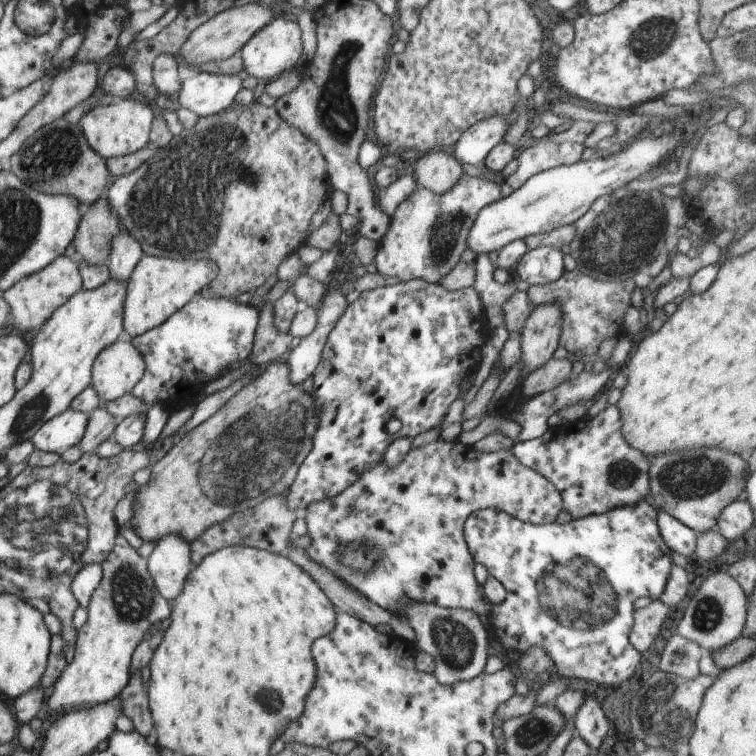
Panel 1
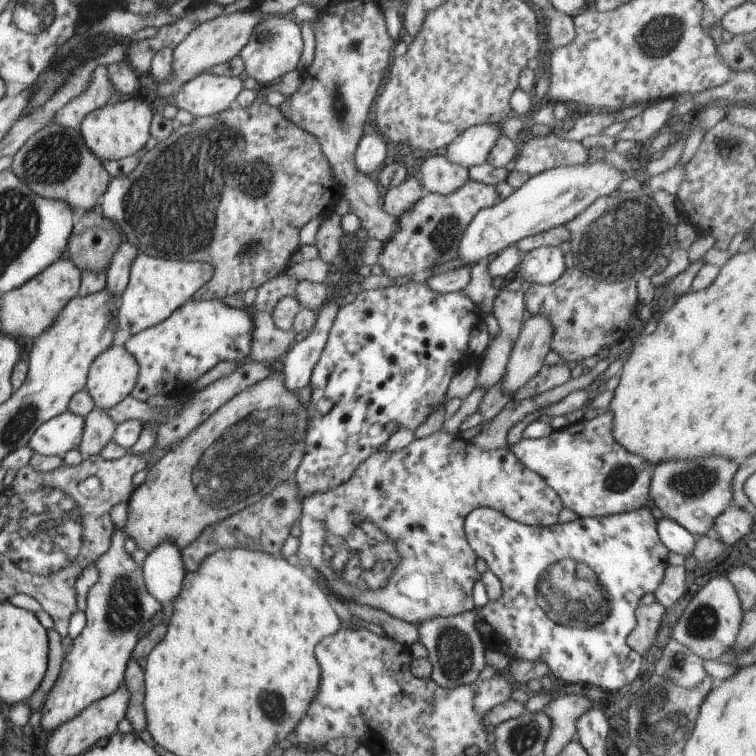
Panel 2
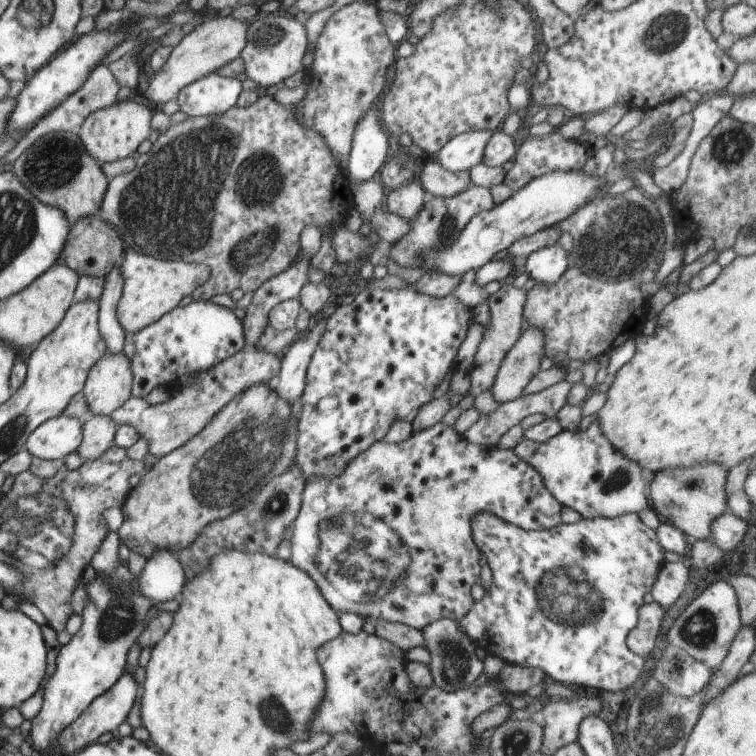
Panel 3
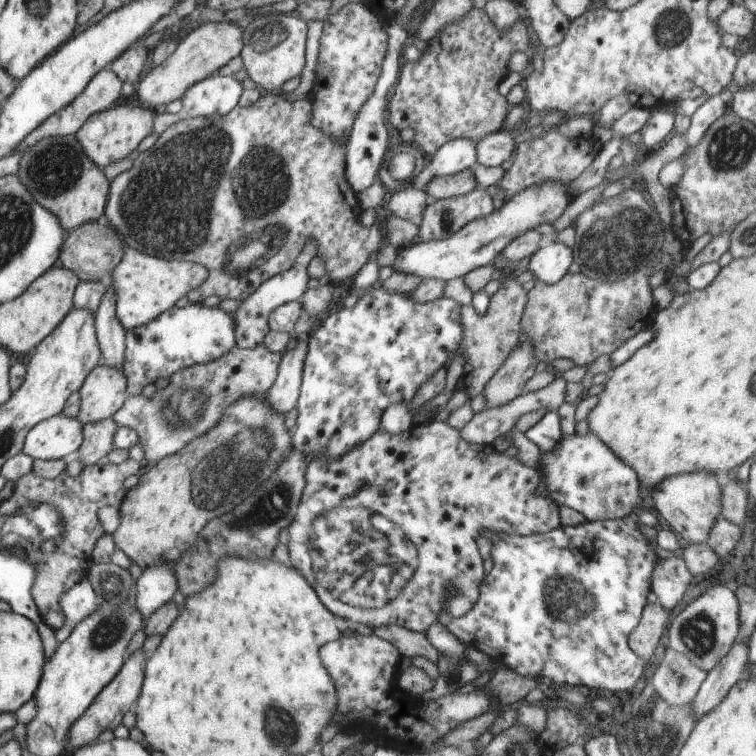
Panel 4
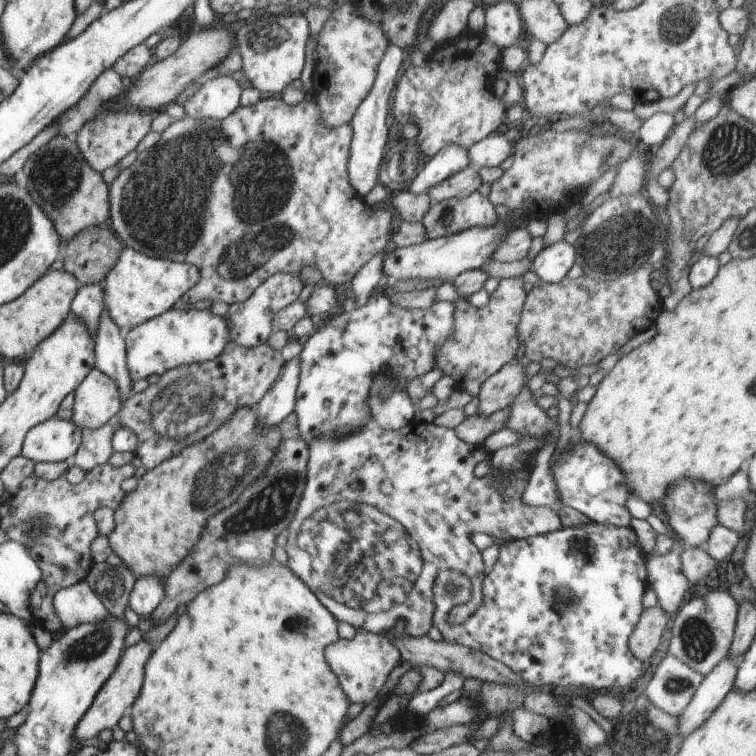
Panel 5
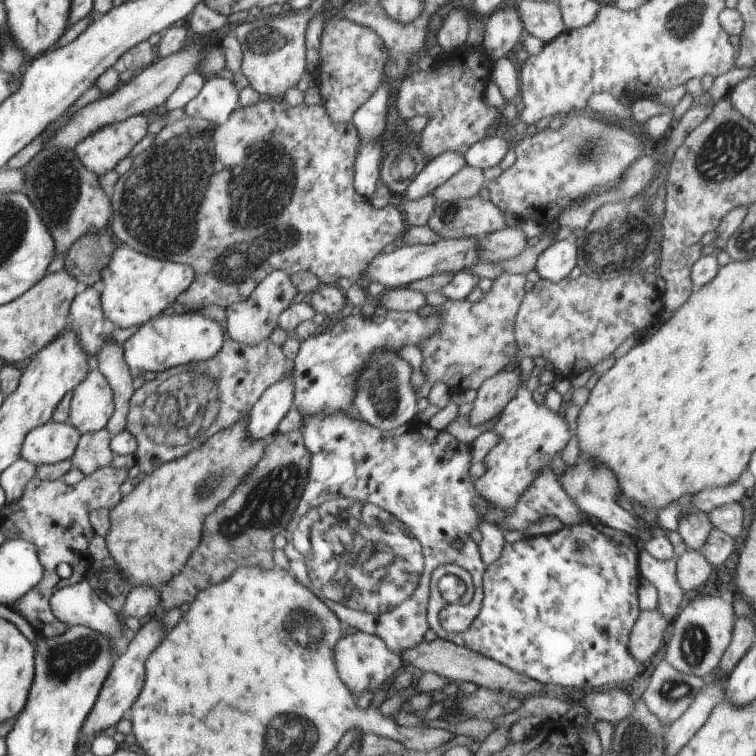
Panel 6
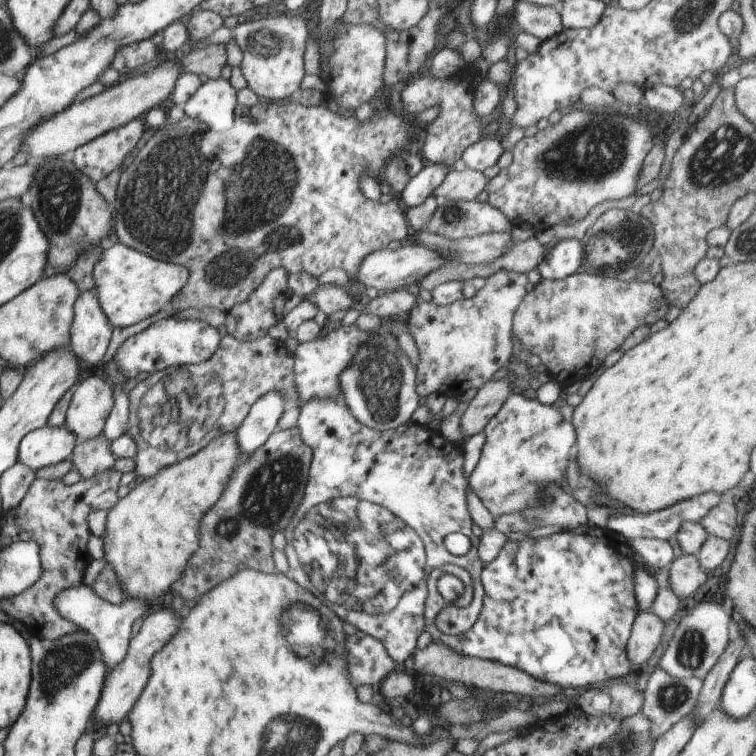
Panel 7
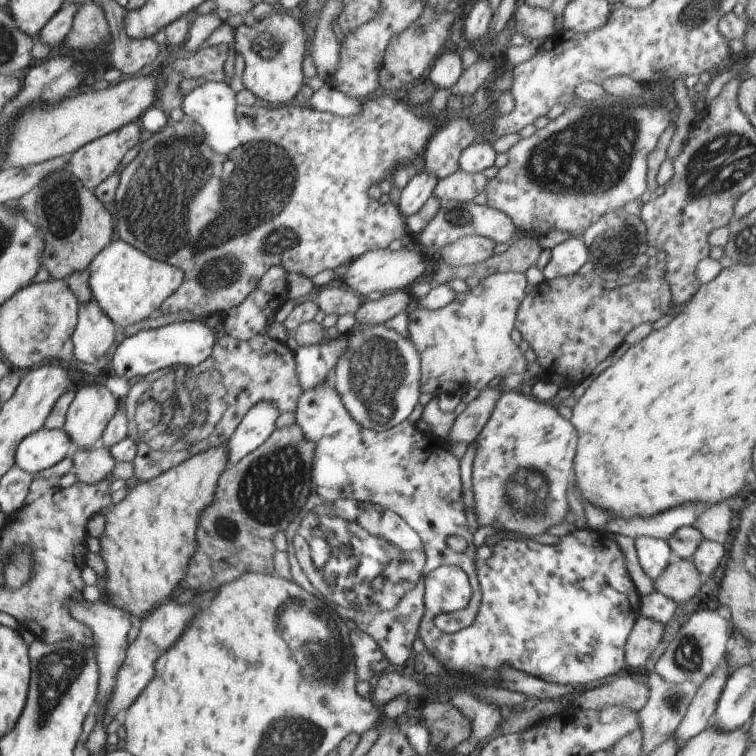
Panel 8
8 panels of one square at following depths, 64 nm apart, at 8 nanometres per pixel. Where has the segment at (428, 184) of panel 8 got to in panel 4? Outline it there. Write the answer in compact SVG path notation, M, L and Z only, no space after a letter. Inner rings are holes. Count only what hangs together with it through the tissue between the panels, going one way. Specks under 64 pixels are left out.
M471 138L452 139L431 158L426 158L425 168L410 183L417 189L424 189L432 177L453 175L477 164L477 144Z

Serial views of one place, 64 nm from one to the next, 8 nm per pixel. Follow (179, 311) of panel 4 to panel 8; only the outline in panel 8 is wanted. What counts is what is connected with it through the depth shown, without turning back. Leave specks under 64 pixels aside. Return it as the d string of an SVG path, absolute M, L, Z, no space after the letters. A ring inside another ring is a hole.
M201 321L172 322L154 329L141 330L117 343L111 352L115 374L125 376L130 385L142 380L148 373L170 368L172 365L201 366L211 355L216 334L209 324Z

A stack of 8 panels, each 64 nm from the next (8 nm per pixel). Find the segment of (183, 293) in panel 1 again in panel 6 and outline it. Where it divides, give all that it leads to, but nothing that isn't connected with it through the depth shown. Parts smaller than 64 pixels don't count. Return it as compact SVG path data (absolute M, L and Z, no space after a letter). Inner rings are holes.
M121 245L113 252L110 264L101 270L98 284L101 307L112 328L132 328L164 313L167 306L194 282L196 268L142 254L128 245Z

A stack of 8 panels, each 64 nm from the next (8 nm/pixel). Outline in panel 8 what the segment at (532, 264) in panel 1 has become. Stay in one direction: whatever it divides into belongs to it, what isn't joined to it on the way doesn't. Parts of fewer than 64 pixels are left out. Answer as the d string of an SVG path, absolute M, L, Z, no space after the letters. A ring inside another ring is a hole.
M571 237L554 246L550 260L542 270L545 279L573 275L589 260L589 252L582 237Z

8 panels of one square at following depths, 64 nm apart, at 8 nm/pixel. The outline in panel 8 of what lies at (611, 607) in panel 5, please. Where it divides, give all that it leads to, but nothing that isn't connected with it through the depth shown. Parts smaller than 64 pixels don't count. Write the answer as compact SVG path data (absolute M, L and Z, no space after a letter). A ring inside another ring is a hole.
M588 526L578 527L574 532L559 537L559 539L560 542L554 545L540 544L540 542L531 539L502 539L498 541L493 548L493 555L487 561L481 562L477 569L477 577L481 586L482 598L474 624L456 633L446 634L437 629L434 625L434 618L443 612L463 609L470 602L473 590L468 575L458 565L442 565L431 570L427 575L424 575L421 586L425 592L425 613L419 628L418 636L422 637L424 646L439 661L442 661L447 669L452 669L457 673L468 673L470 676L476 677L483 683L486 683L487 686L491 686L491 684L494 683L494 687L499 686L495 680L495 674L498 669L502 669L504 666L508 666L512 669L520 669L522 672L528 672L532 676L548 682L571 684L574 688L586 686L586 684L590 684L590 682L604 680L606 676L610 676L611 674L618 675L620 672L624 672L627 666L627 662L625 661L625 642L629 637L637 616L640 614L639 608L641 605L641 597L628 574L624 554L620 551L618 545L616 545L616 541L612 538L611 534L607 533L606 530L591 529Z

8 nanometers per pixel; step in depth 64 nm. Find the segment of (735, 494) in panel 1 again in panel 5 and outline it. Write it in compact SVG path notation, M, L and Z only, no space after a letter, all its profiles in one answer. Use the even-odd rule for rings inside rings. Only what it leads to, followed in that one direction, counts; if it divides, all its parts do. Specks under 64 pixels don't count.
M677 480L661 500L668 524L675 534L680 536L684 544L704 547L710 531L719 523L717 519L717 498L715 488L706 481Z

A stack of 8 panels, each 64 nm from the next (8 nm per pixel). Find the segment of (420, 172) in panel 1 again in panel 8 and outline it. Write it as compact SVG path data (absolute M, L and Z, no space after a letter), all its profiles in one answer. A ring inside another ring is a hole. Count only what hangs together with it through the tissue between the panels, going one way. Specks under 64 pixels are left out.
M458 168L452 174L439 180L433 195L442 202L444 200L455 200L460 203L472 201L485 190L487 181L488 178L483 171L469 173Z

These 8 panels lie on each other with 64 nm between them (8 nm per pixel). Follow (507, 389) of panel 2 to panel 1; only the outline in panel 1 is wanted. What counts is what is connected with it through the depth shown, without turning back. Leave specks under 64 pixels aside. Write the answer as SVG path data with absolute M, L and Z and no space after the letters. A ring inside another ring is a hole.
M546 303L533 307L530 316L521 330L521 358L525 364L523 375L525 378L540 365L553 357L556 348L558 348L560 335L563 327L563 310L558 303Z

